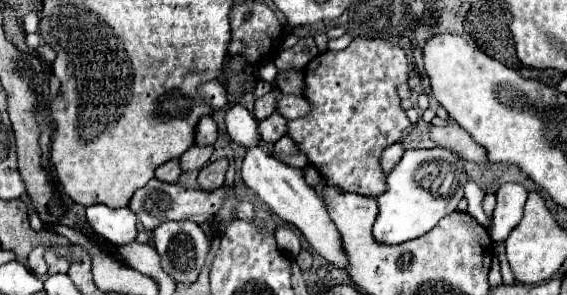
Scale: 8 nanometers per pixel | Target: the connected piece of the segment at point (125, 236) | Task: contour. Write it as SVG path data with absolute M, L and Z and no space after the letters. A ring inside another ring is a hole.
M93 204L87 208L87 222L93 230L111 244L129 244L137 238L137 218L129 208L107 208L105 204Z

